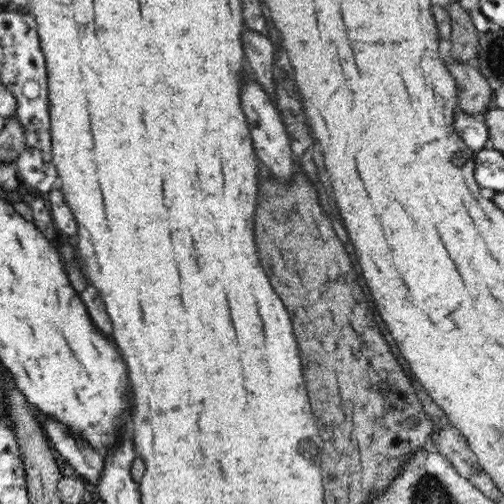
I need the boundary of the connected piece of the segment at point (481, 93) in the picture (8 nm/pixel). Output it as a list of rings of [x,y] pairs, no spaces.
[[[454,61],[446,65],[457,82],[458,103],[462,110],[481,117],[493,107],[494,89],[480,71],[468,62]]]

